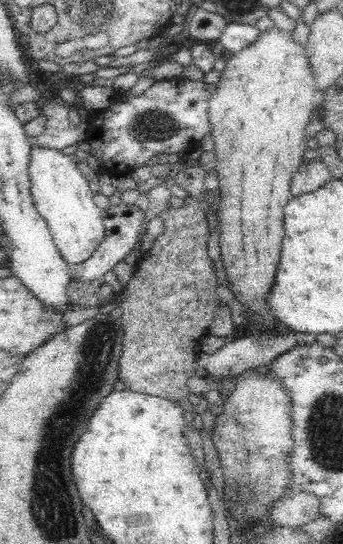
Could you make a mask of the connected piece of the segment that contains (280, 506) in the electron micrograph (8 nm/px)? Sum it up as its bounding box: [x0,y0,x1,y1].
[268,493,320,527]

